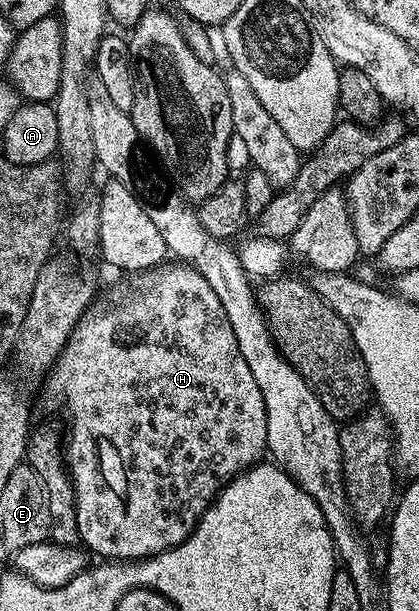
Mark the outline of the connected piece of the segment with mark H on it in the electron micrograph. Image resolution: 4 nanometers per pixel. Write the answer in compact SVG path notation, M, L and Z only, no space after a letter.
M169 265L142 273L138 277L141 279L122 298L117 298L106 306L94 305L86 312L77 321L77 327L71 332L67 344L61 349L61 355L43 382L46 396L53 402L65 402L65 410L69 413L69 438L67 434L63 453L75 492L78 539L86 551L94 550L95 553L102 554L100 557L105 560L149 558L152 554L185 542L222 486L249 467L258 465L267 450L267 408L263 404L263 392L259 392L259 384L255 384L255 376L251 376L251 368L247 368L243 352L239 352L235 332L231 332L231 320L227 320L227 312L223 312L219 296L211 292L211 284L203 280L194 266Z

